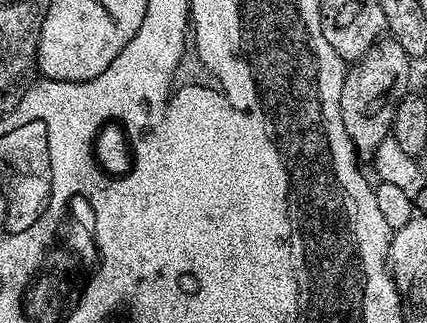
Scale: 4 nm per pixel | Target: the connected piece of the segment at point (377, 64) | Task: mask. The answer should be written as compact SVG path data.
M384 36L362 57L351 63L343 75L340 84L342 124L346 124L346 132L361 163L371 163L378 144L382 144L382 140L386 140L392 133L396 103L409 89L408 65L410 59L402 50L402 44L398 44L391 36Z

